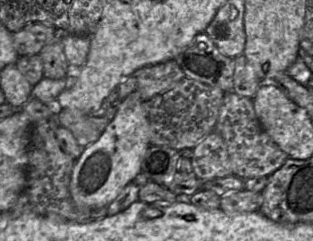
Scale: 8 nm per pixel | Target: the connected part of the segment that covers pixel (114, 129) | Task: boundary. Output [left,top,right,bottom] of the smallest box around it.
[69,92,150,209]

